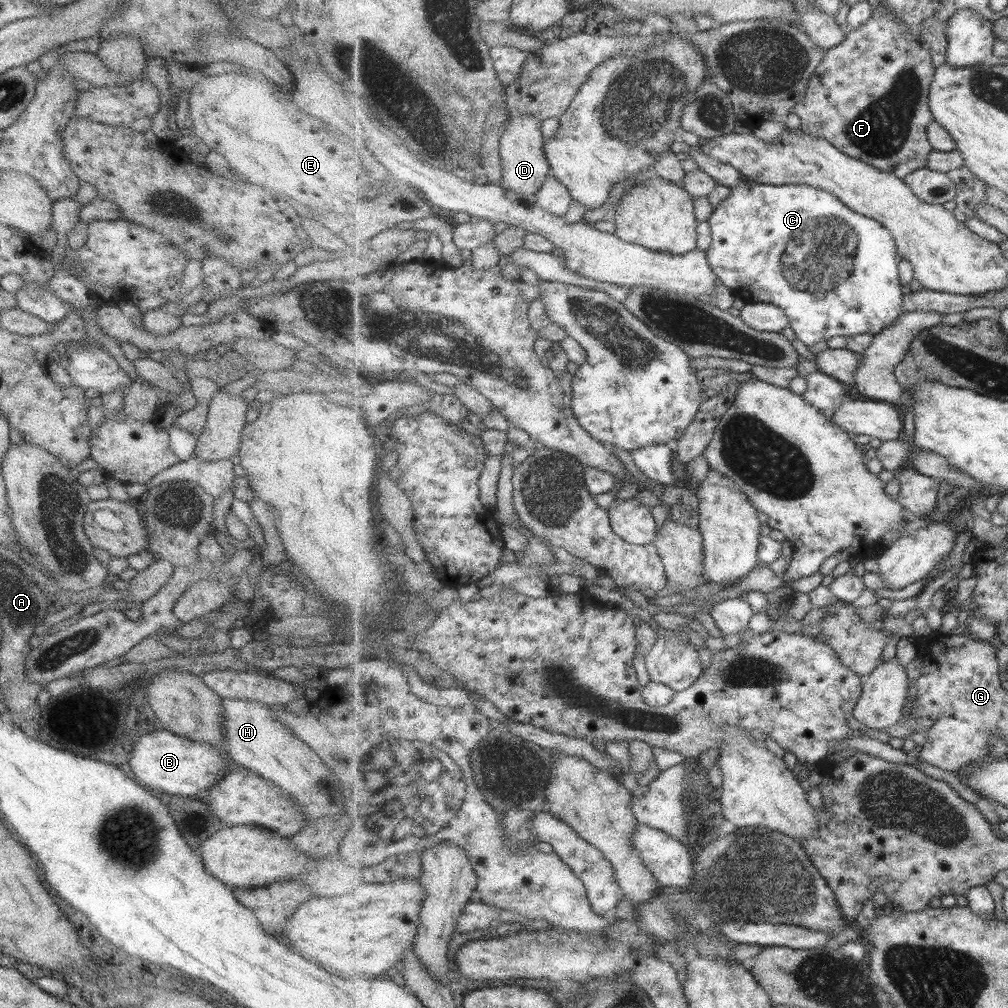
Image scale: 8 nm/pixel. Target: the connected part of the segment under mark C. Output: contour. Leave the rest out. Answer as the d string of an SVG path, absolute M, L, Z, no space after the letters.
M743 181L726 198L721 206L714 209L708 218L712 230L713 242L706 250L711 268L718 274L725 286L728 286L737 298L741 298L745 303L767 303L774 304L785 310L790 318L790 327L795 332L797 338L808 348L821 342L828 341L834 336L853 336L856 334L871 334L871 338L885 330L887 326L893 324L904 312L902 310L903 285L900 281L900 259L898 254L898 242L894 234L882 223L867 215L859 214L851 207L843 204L833 194L821 190L814 186L790 185L777 186L771 183L758 183L757 181Z

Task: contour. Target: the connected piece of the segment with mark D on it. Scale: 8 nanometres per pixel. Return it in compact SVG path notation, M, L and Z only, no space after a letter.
M532 114L521 118L514 117L509 121L501 137L500 155L502 156L502 179L496 182L505 190L513 190L519 194L536 195L552 173L551 165L544 150L545 138L541 134L540 122Z

